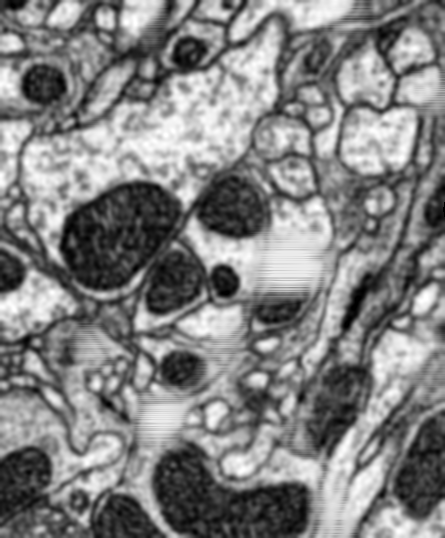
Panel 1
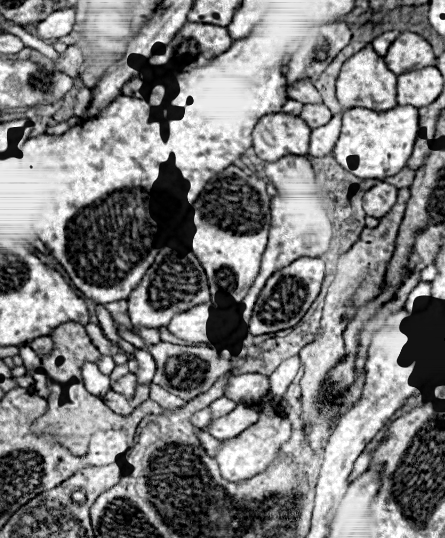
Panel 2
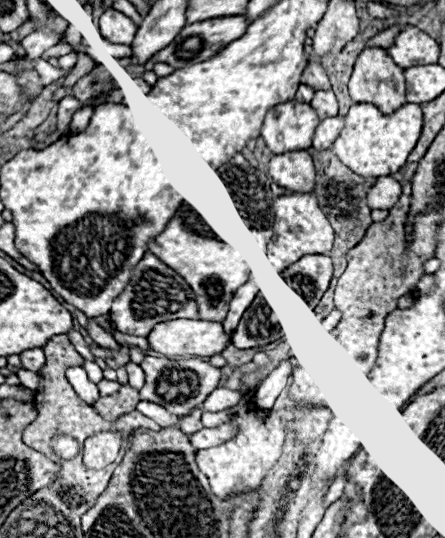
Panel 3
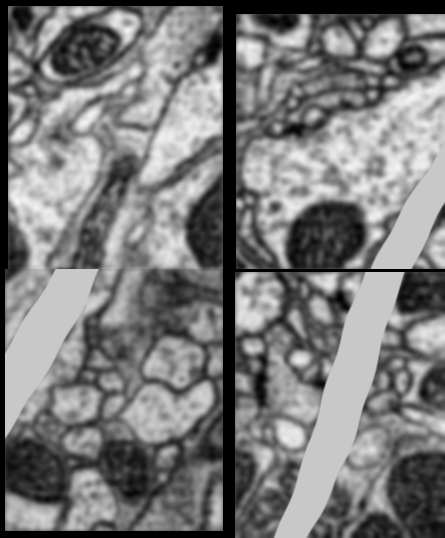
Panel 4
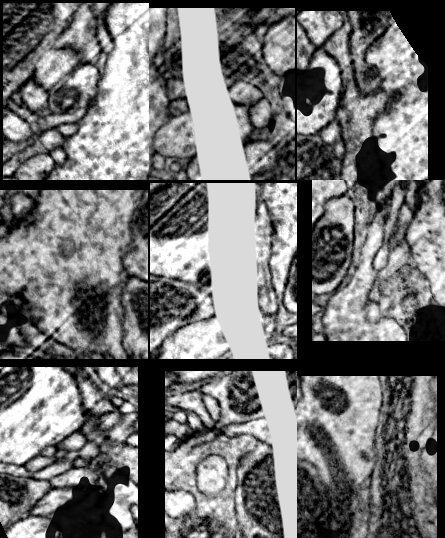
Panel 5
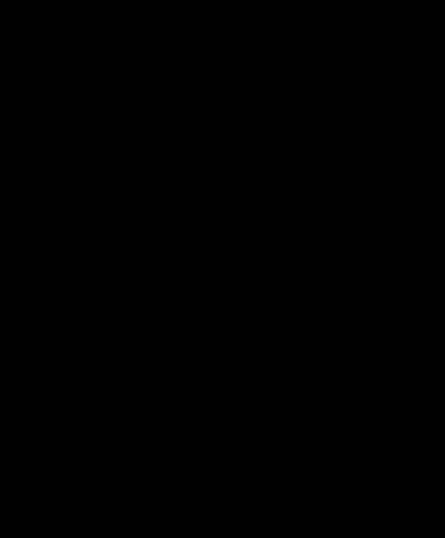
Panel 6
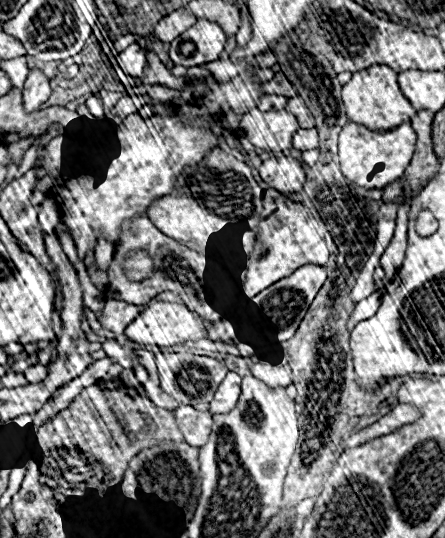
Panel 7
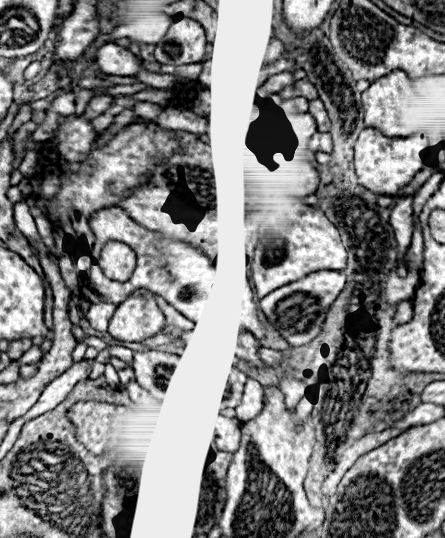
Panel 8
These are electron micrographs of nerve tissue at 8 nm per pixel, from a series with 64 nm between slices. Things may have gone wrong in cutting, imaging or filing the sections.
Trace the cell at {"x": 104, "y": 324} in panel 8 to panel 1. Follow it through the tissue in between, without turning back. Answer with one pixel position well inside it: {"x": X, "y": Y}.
{"x": 156, "y": 156}

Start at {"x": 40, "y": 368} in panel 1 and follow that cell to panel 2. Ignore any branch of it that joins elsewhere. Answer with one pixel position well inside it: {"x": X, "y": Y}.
{"x": 31, "y": 360}

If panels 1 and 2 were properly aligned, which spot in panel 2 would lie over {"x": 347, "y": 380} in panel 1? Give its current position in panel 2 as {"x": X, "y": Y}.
{"x": 347, "y": 380}

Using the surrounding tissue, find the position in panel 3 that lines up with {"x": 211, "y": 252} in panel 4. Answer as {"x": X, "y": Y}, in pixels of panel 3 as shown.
{"x": 389, "y": 521}

